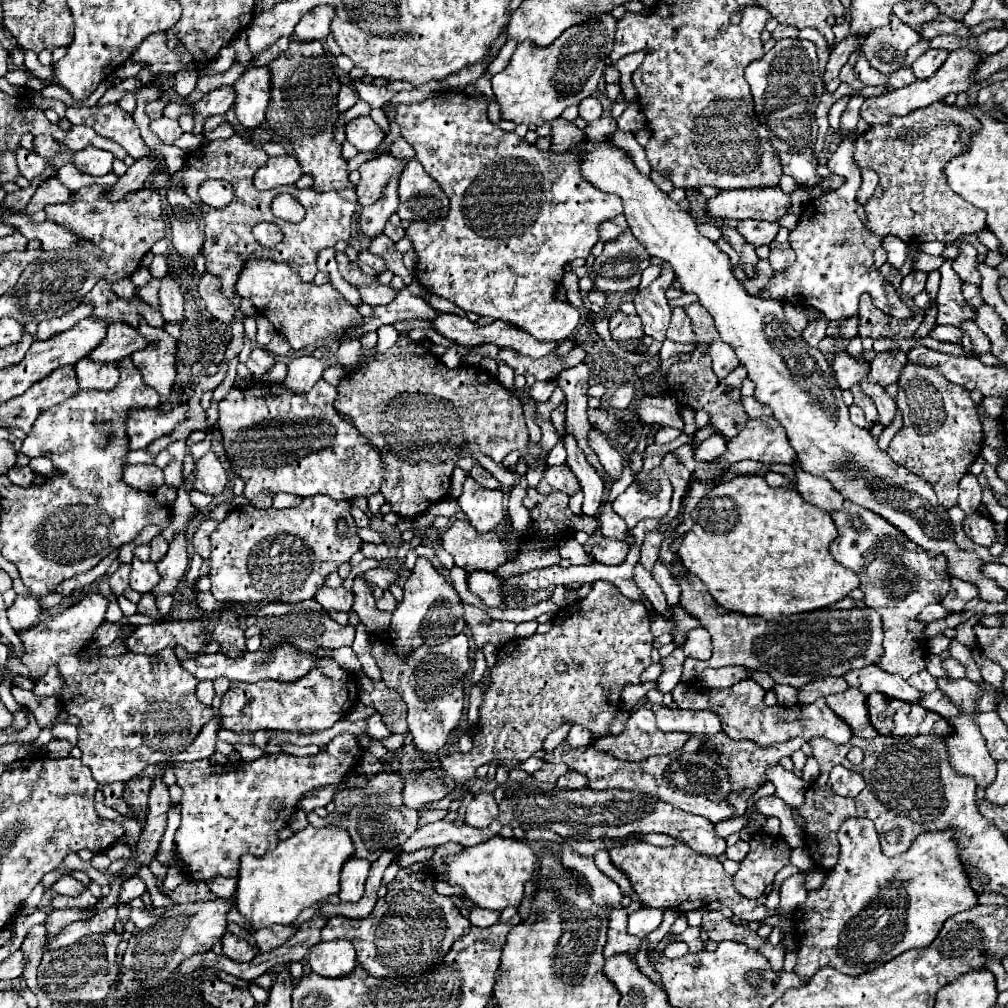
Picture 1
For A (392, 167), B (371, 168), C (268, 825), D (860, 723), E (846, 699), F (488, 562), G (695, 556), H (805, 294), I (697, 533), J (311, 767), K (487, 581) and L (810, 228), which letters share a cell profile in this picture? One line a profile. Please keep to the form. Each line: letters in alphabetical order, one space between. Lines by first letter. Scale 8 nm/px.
A B
C J
D E
F
G I
H L
K

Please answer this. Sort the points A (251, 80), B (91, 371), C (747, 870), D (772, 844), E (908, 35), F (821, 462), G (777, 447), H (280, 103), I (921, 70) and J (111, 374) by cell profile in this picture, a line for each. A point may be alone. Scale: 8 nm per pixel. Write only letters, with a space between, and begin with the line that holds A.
A
B J
C D
E
F
G
H
I

